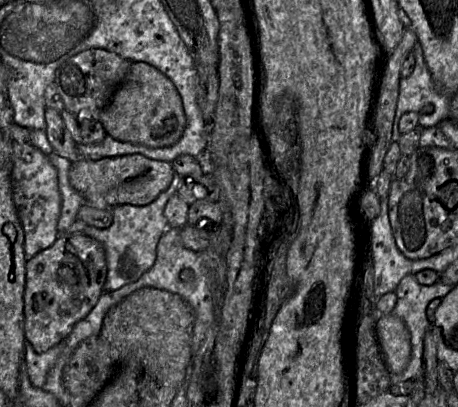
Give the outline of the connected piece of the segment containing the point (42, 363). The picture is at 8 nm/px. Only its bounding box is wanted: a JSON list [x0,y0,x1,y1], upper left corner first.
[25,341,63,388]

